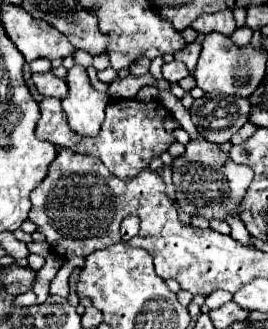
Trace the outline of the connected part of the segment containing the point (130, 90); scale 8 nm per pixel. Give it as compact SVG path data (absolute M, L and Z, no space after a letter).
M144 74L144 76L126 76L126 78L116 78L112 84L110 84L110 88L108 88L108 94L112 96L112 98L134 98L136 96L136 92L142 88L142 86L146 86L146 84L152 84L152 86L156 86L156 88L160 88L160 90L170 90L170 84L166 82L166 80L162 80L162 82L158 82L158 80L154 80L150 74Z

